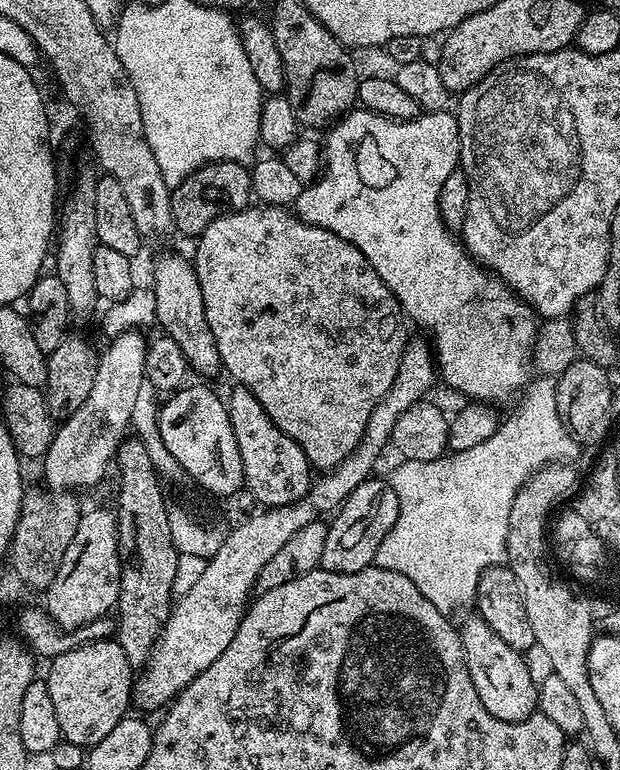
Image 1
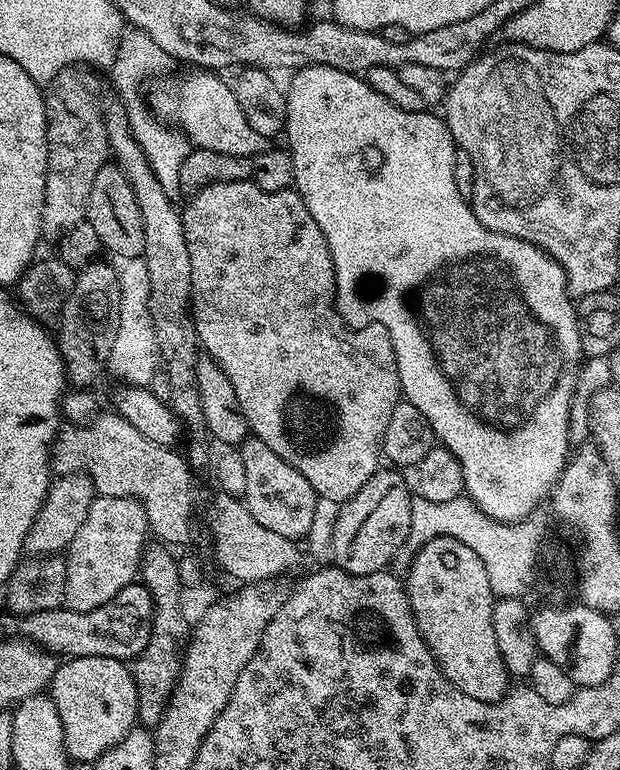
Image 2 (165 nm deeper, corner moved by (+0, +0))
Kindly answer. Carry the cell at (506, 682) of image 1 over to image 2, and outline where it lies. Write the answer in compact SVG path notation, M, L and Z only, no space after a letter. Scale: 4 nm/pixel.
M439 536L416 551L406 575L416 625L446 679L478 702L501 700L510 691L510 677L498 654L498 638L494 638L494 597L482 558L470 546Z

